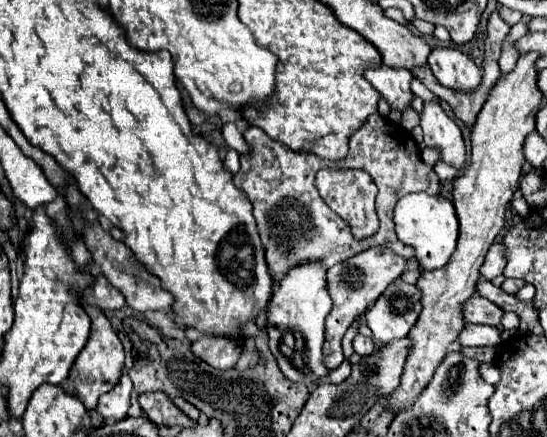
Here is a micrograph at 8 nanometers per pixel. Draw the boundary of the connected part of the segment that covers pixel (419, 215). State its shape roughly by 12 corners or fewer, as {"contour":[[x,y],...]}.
{"contour":[[443,195],[395,205],[399,241],[427,271],[457,247],[459,219]]}

